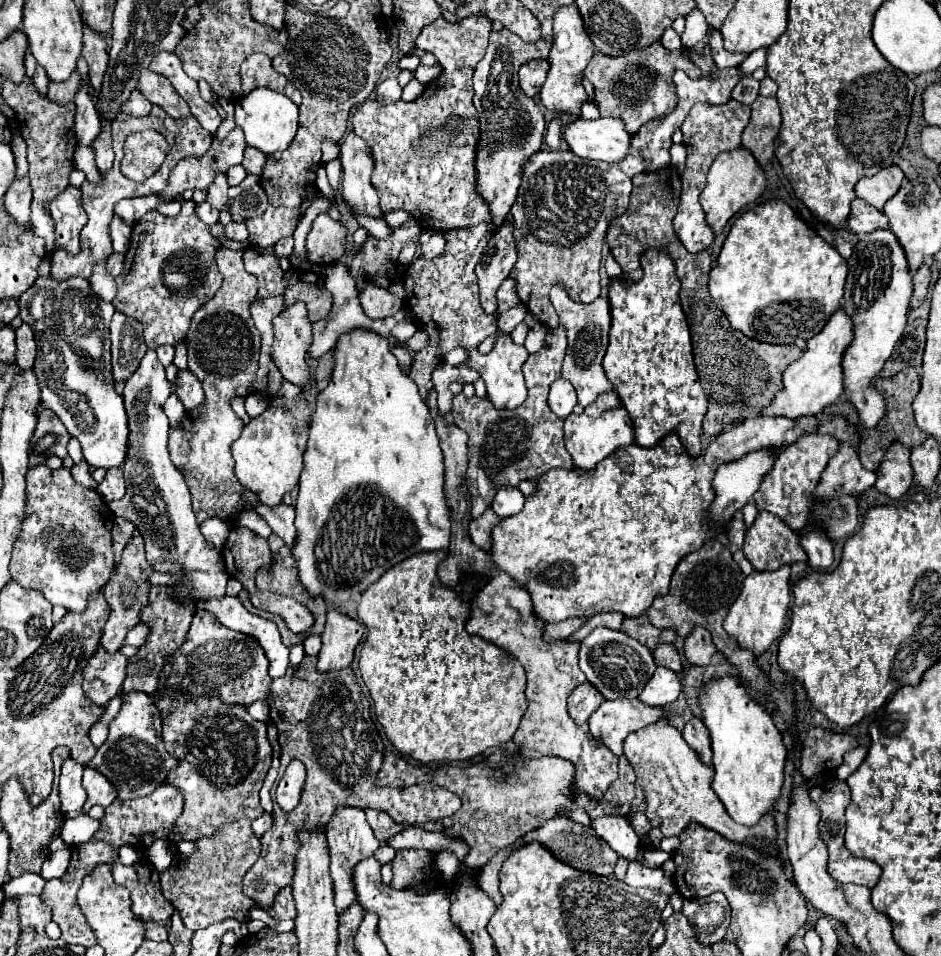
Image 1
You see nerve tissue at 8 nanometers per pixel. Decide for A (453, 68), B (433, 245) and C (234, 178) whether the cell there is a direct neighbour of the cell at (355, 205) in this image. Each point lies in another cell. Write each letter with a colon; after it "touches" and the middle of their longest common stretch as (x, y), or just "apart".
A: touches (369, 153)
B: apart
C: apart

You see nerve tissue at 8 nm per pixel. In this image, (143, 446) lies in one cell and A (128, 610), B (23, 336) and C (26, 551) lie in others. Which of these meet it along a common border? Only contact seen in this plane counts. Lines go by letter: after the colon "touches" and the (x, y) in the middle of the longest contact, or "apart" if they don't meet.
A: touches (145, 552)
B: apart
C: touches (110, 509)

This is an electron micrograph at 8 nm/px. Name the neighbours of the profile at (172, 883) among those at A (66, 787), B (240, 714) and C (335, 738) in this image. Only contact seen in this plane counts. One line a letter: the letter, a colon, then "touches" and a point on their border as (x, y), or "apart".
A: apart
B: touches (223, 826)
C: touches (242, 884)

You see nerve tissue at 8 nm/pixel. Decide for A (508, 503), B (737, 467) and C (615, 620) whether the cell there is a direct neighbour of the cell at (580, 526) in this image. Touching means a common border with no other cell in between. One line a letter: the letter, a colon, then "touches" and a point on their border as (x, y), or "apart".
A: touches (516, 513)
B: touches (716, 473)
C: touches (609, 611)

